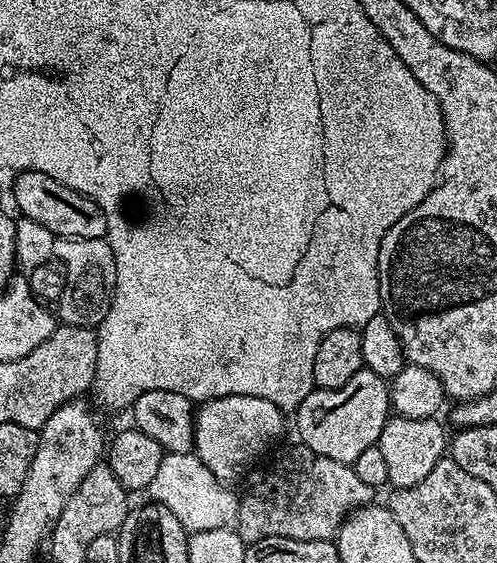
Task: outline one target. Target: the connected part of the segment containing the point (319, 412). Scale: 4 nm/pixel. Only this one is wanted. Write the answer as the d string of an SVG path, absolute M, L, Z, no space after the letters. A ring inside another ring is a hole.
M364 369L353 373L353 377L337 389L320 387L311 391L309 397L301 401L293 418L302 446L313 449L313 453L321 453L321 457L353 465L365 449L378 444L392 411L388 380Z

